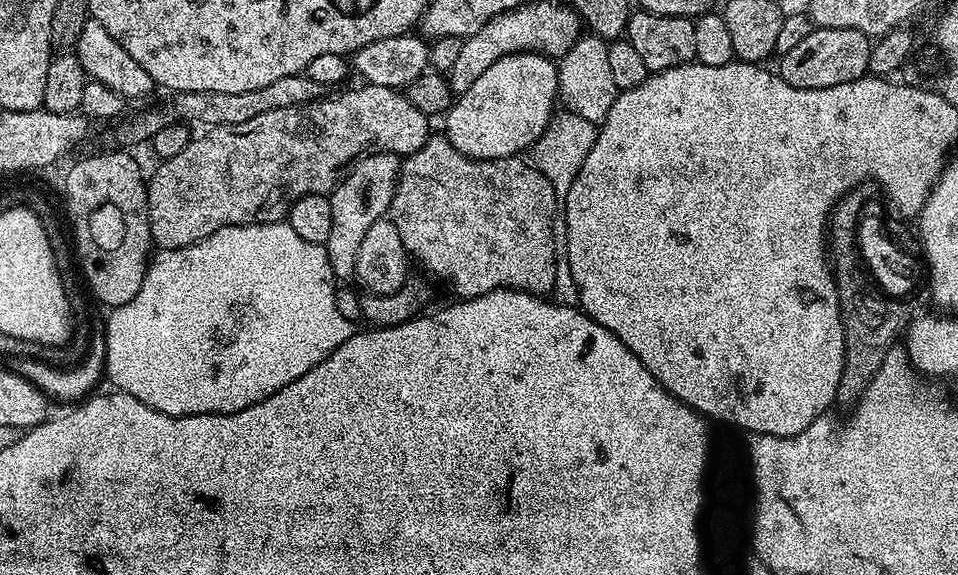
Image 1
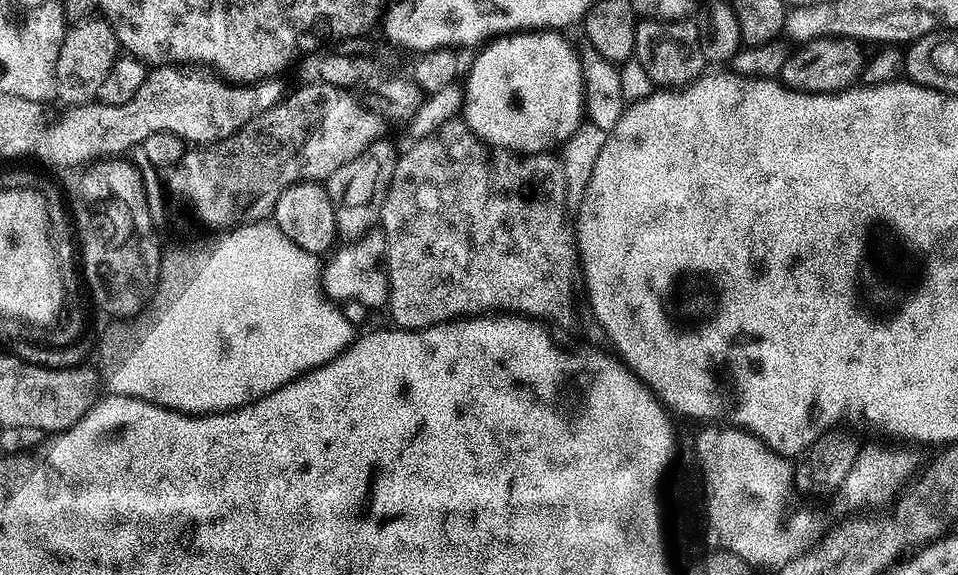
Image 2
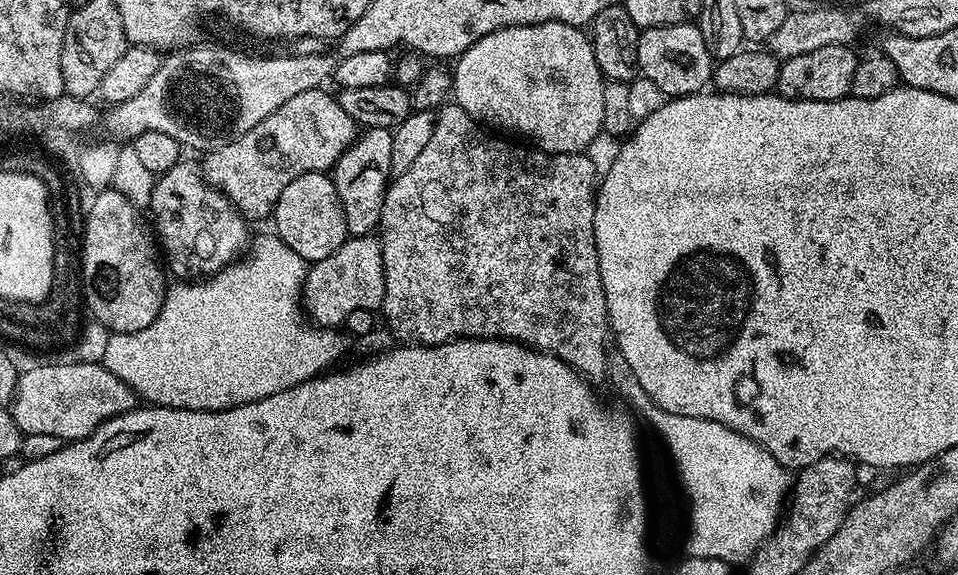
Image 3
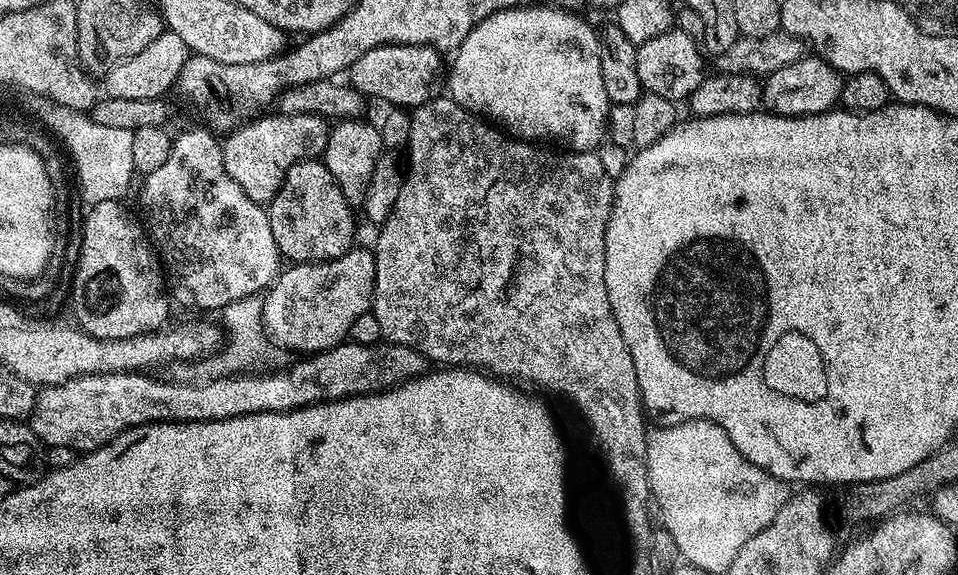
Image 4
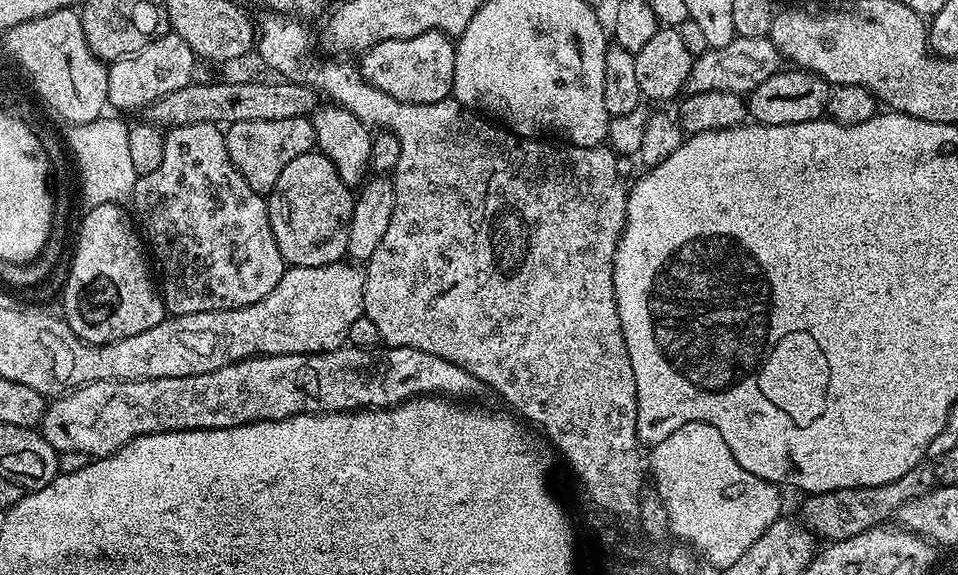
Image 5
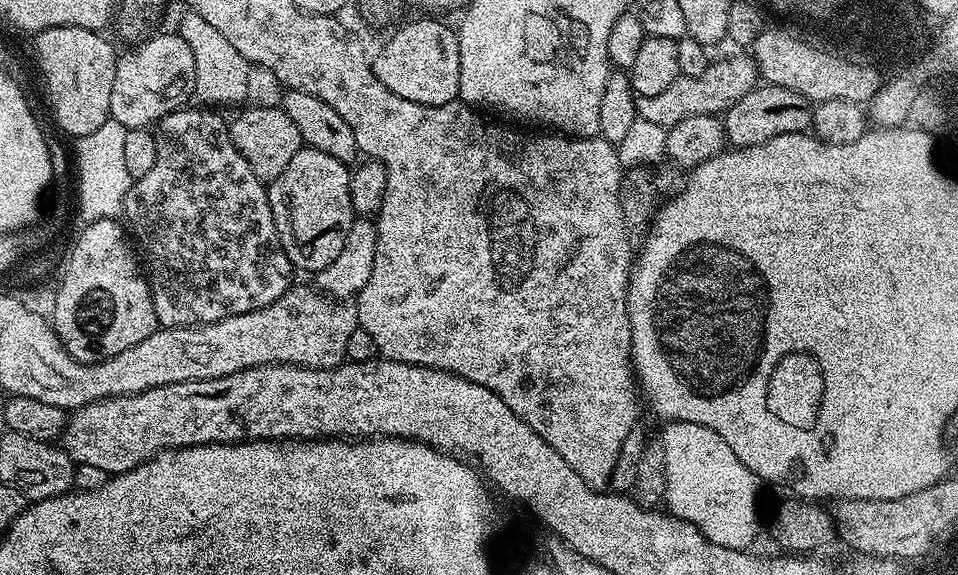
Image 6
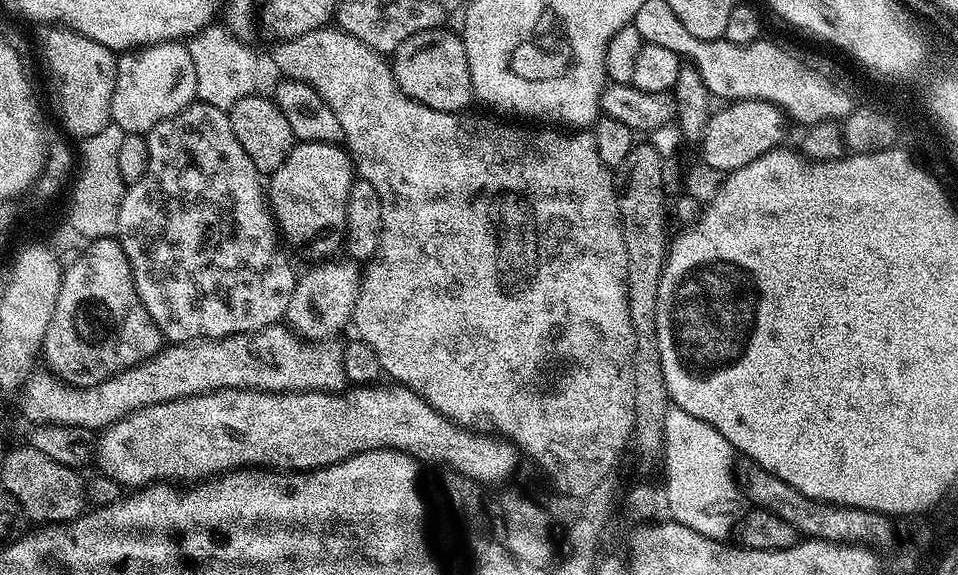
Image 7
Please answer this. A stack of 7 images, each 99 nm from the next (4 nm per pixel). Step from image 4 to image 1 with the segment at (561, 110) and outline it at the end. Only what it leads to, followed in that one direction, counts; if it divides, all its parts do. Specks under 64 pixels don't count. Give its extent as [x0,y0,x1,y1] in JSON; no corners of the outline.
[443,52,558,160]

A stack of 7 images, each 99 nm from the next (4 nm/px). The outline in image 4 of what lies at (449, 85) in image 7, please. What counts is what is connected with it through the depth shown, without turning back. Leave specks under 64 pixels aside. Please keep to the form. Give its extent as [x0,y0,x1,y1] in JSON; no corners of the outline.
[346,44,442,110]

